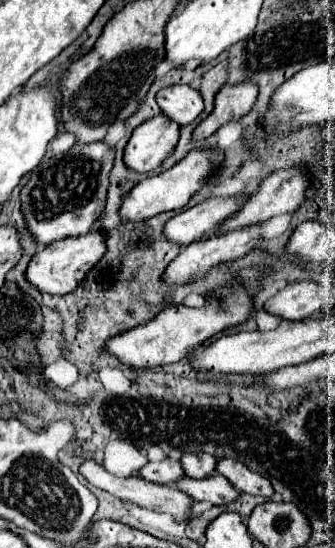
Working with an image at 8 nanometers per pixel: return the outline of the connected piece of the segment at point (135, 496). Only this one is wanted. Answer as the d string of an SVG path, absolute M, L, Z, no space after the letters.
M84 461L80 465L80 475L94 487L102 489L102 491L108 491L112 495L116 495L118 499L124 499L124 501L132 501L144 509L150 509L150 511L156 511L156 513L170 513L176 521L186 521L186 519L192 519L192 513L190 513L190 503L192 499L182 493L178 487L174 485L160 485L160 483L150 483L142 477L116 477L112 473L108 473L102 465L98 465L96 461Z

